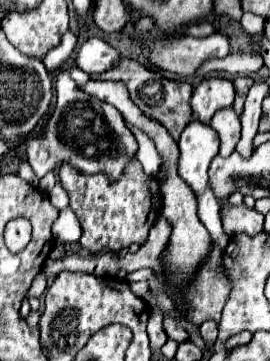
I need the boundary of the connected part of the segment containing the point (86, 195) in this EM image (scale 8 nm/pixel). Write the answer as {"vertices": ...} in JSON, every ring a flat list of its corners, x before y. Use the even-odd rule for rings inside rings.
{"vertices":[[130,159,120,179,108,179,106,173,84,175,70,163,62,163,58,177,62,181,62,187,70,195,72,211,82,223,84,233,80,239,80,247,88,253,100,253,108,249,122,251,132,243,142,245,148,237,150,227,160,217,160,183,156,177,148,177,136,159]]}

